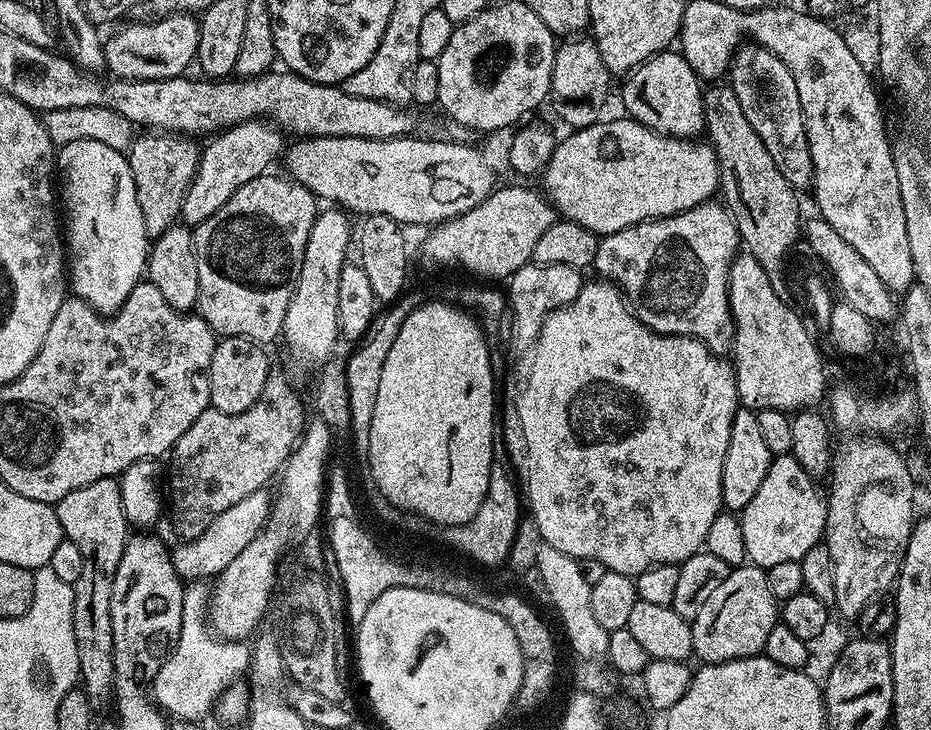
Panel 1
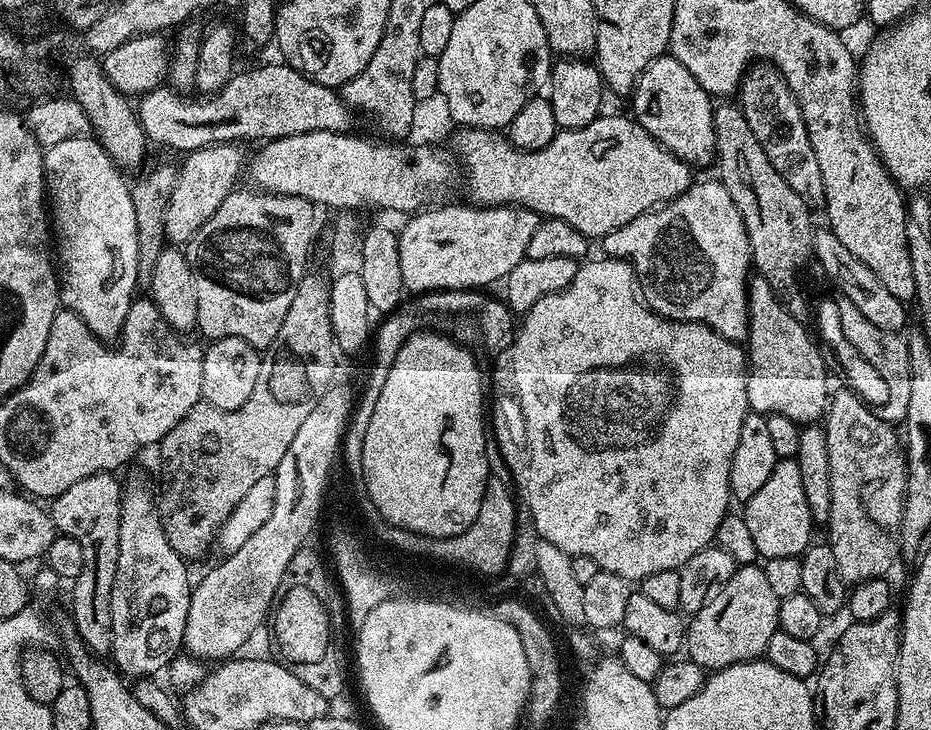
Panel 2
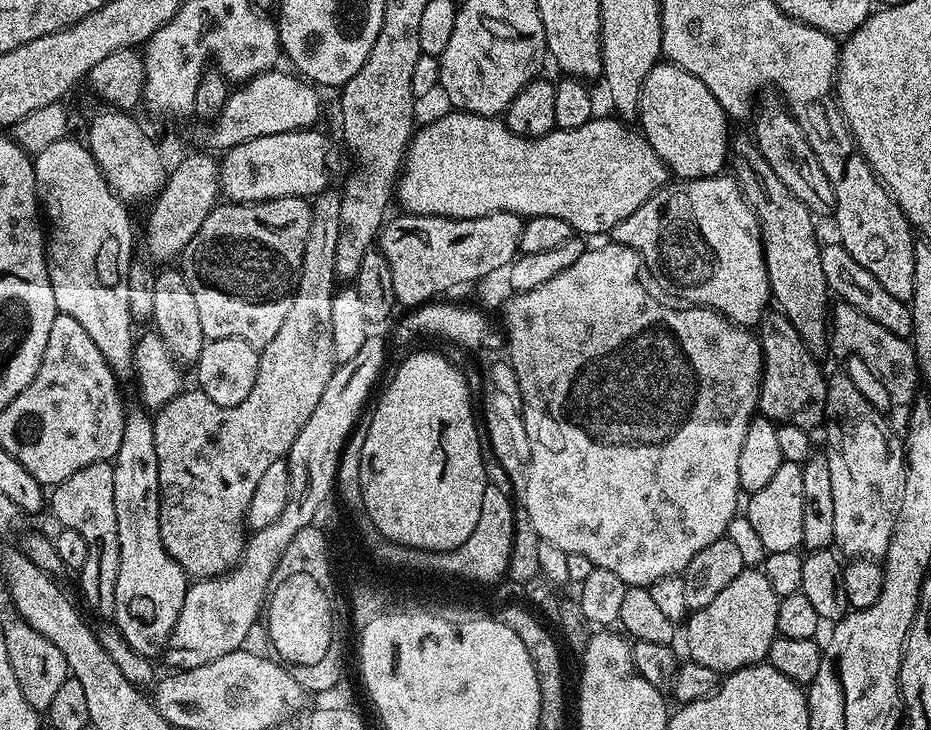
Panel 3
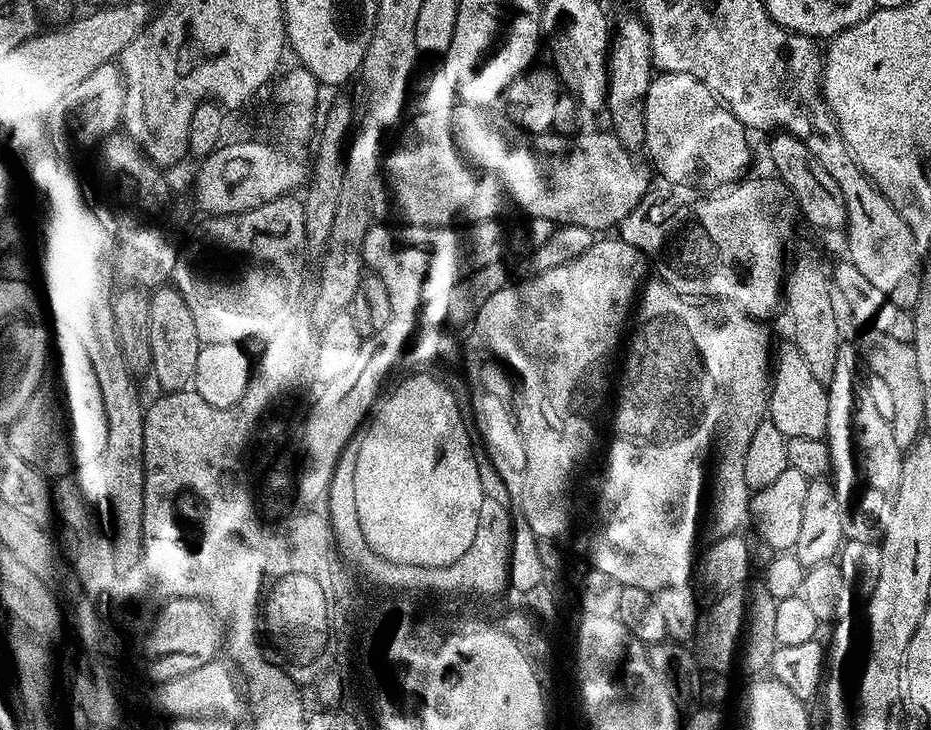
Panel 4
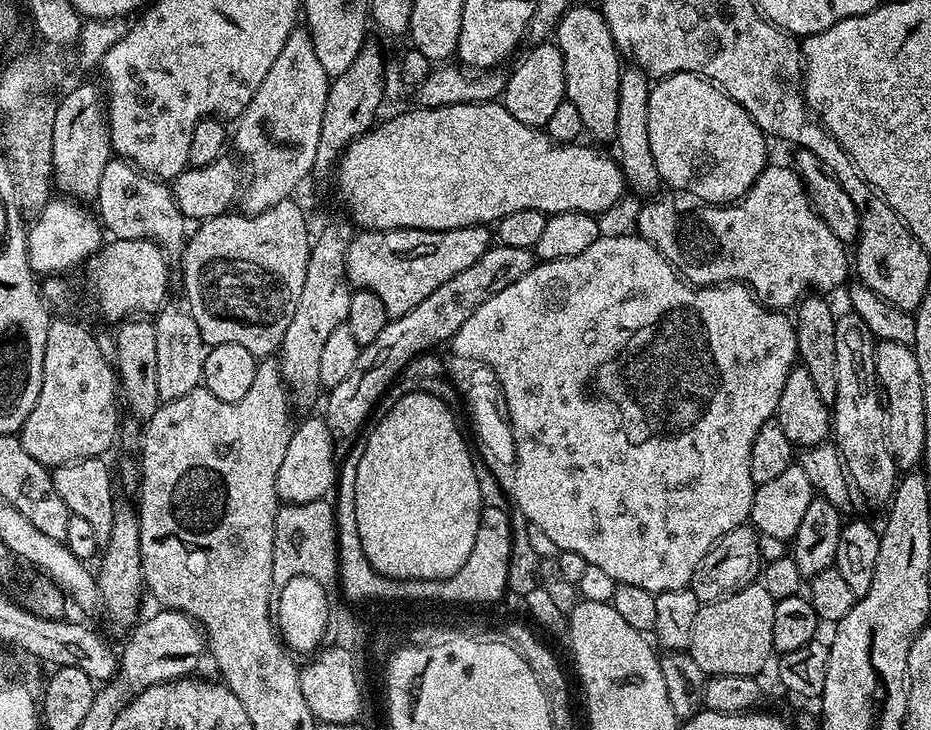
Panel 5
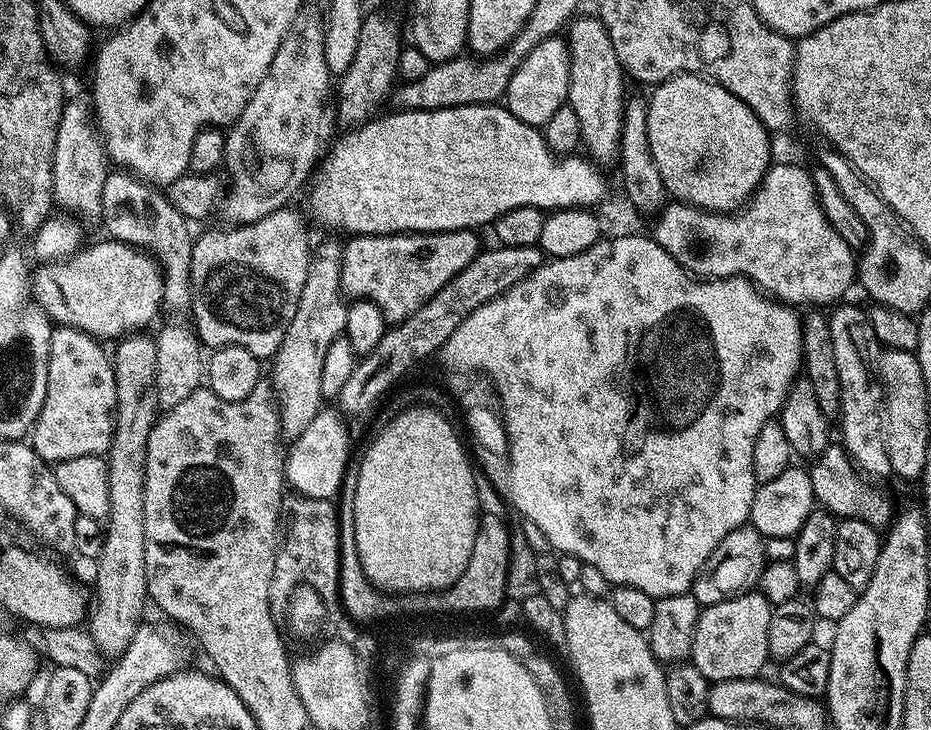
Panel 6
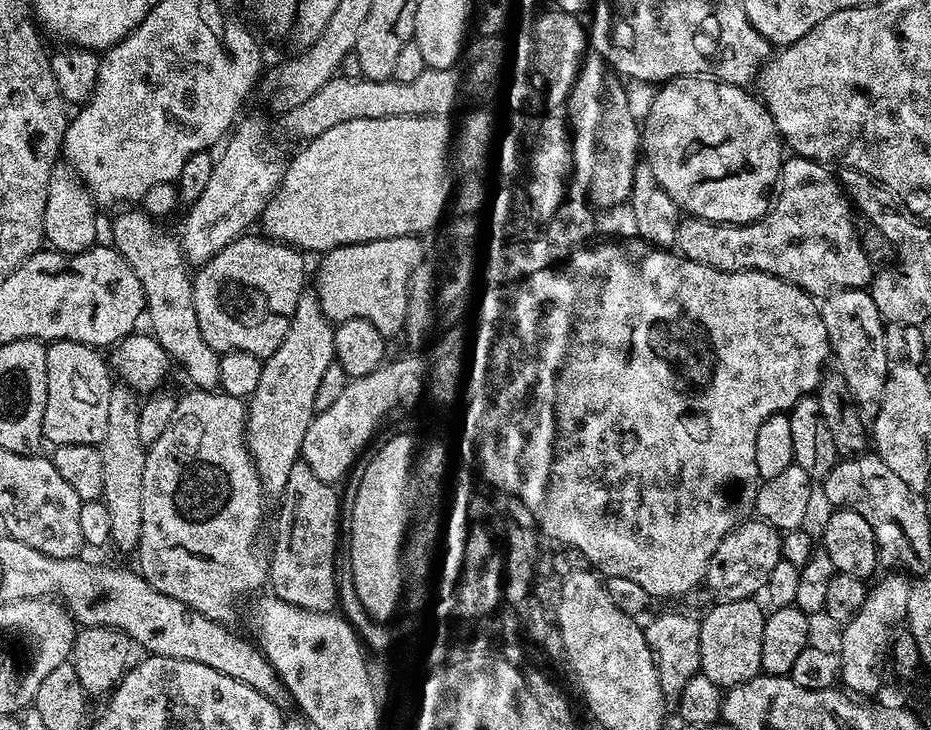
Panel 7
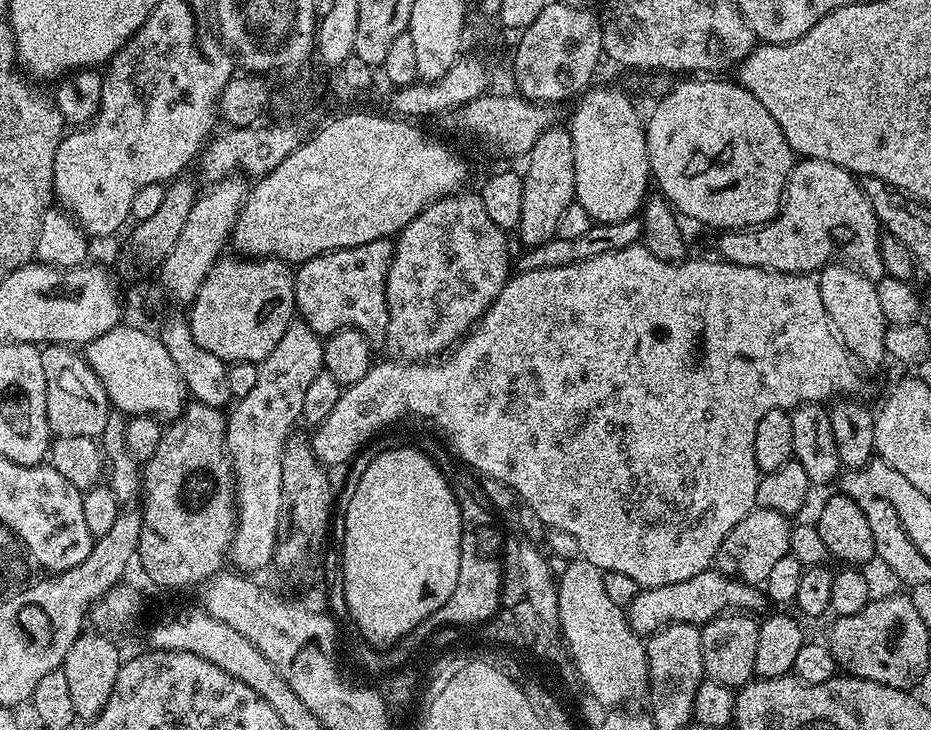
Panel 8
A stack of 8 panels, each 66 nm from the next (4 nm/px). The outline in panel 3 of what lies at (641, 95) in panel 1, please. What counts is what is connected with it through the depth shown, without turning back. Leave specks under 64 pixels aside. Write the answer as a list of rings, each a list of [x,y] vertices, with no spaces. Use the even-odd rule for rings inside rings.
[[[658,62],[650,74],[646,74],[638,124],[654,154],[662,158],[669,173],[675,179],[677,176],[680,182],[721,175],[729,163],[729,117],[725,116],[718,98],[714,98],[714,94],[710,94],[710,90],[706,90],[706,86],[698,82],[694,74],[676,64]]]

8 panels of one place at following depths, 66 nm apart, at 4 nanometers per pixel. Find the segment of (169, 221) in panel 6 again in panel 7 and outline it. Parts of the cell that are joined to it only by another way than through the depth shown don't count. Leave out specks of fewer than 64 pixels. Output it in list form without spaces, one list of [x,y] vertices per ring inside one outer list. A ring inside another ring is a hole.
[[[132,206],[116,214],[112,220],[111,243],[128,261],[144,288],[146,320],[152,323],[151,335],[168,352],[175,365],[184,371],[193,389],[219,389],[221,353],[212,349],[206,338],[202,338],[202,330],[198,330],[198,314],[192,301],[193,277],[190,272],[188,276],[190,265],[184,258],[179,239],[175,235],[171,236],[161,221],[155,220],[139,207]]]

